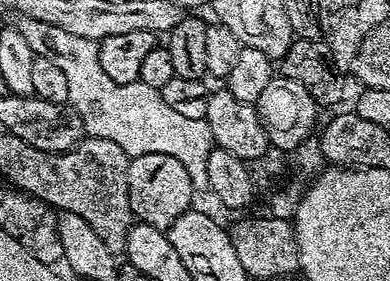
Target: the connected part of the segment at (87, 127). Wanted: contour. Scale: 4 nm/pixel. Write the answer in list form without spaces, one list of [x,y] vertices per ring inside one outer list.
[[[21,17],[19,21],[18,29],[26,38],[26,44],[30,44],[32,53],[56,59],[58,68],[62,68],[68,85],[68,102],[80,117],[85,135],[118,144],[129,159],[146,156],[150,152],[174,156],[174,160],[182,160],[186,172],[190,172],[193,187],[207,187],[206,164],[214,148],[207,122],[189,120],[174,112],[166,105],[166,100],[162,100],[160,91],[150,88],[150,84],[142,81],[118,84],[110,80],[110,76],[102,72],[102,64],[98,60],[100,48],[94,40],[62,32],[62,28],[54,28],[54,24],[42,24],[26,17]]]

